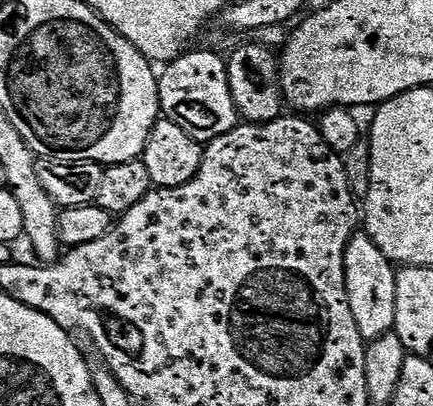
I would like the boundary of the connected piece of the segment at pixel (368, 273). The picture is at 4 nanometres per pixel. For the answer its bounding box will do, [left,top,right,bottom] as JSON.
[344,231,396,343]

